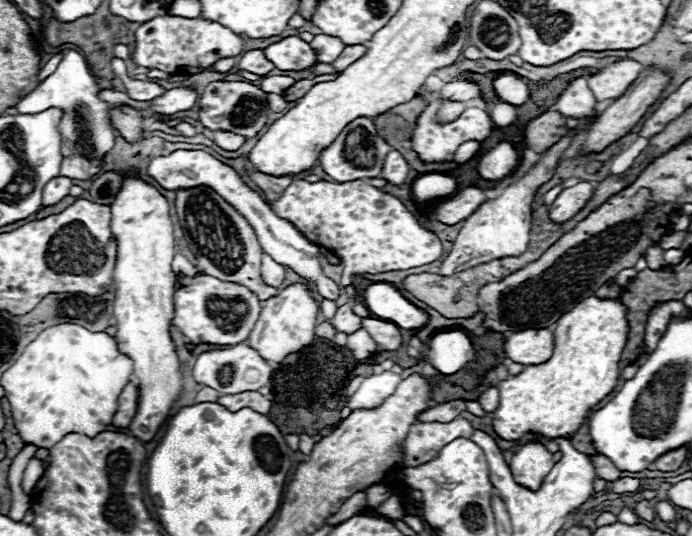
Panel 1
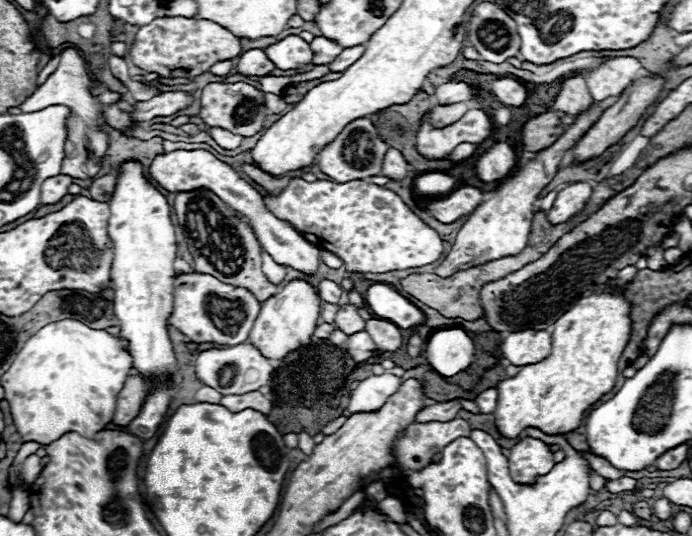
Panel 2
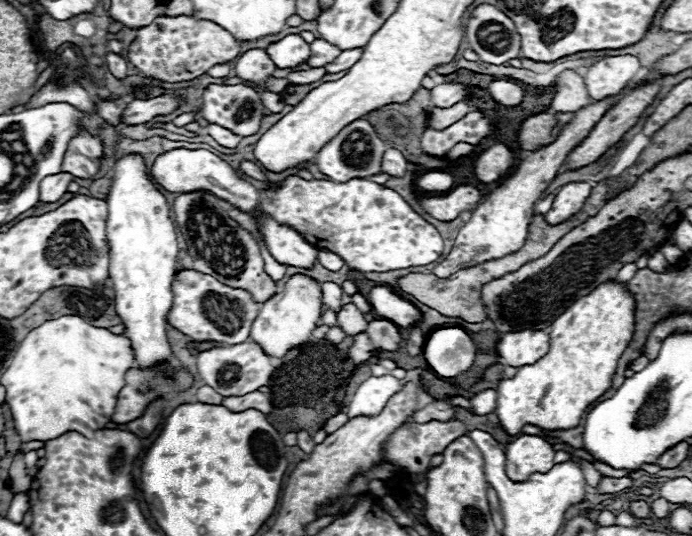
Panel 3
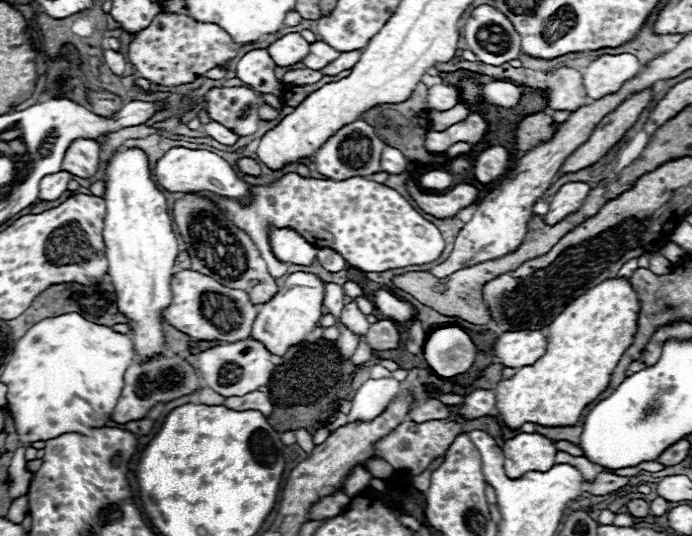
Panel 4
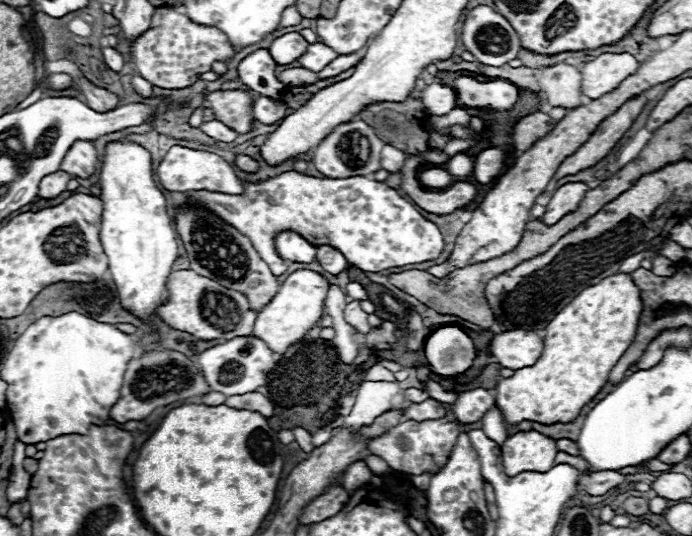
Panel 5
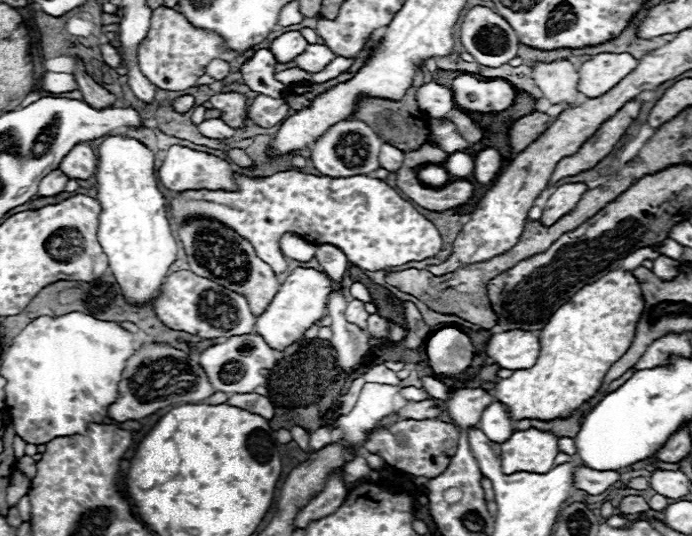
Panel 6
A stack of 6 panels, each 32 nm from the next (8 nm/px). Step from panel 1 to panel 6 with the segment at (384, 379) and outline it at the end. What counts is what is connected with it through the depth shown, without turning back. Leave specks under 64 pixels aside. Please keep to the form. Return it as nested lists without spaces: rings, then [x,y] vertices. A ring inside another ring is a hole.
[[[366,382],[358,394],[356,406],[352,408],[350,414],[340,416],[336,428],[342,430],[342,434],[346,434],[346,440],[350,444],[356,446],[364,444],[366,432],[374,428],[374,424],[382,416],[394,412],[402,404],[402,398],[398,394],[400,394],[400,386]]]

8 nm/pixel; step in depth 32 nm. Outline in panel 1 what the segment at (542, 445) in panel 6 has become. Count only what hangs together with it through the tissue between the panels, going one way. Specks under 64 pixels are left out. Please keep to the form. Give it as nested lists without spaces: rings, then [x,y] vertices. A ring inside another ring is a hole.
[[[526,444],[510,460],[510,472],[516,484],[522,484],[530,490],[542,486],[542,476],[546,476],[554,466],[552,452],[542,444]]]

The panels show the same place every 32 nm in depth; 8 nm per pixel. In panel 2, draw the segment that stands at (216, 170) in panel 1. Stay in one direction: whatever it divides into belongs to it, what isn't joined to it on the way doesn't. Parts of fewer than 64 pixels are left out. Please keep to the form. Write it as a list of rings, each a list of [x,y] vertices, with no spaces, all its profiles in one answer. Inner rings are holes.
[[[174,150],[168,154],[160,154],[152,160],[148,168],[150,176],[166,190],[170,192],[184,192],[184,190],[196,190],[196,188],[208,188],[216,192],[224,202],[228,202],[236,212],[248,218],[250,226],[254,228],[260,246],[278,262],[284,266],[290,266],[304,276],[314,276],[318,272],[320,264],[320,248],[316,244],[310,244],[292,224],[286,224],[284,220],[278,220],[264,204],[262,196],[248,184],[244,182],[238,172],[220,162],[216,156],[212,156],[206,150]],[[320,280],[318,288],[320,288],[320,298],[322,298],[324,302],[338,304],[338,298],[340,298],[340,294],[342,294],[342,288],[340,288],[336,282],[332,282],[332,280]]]

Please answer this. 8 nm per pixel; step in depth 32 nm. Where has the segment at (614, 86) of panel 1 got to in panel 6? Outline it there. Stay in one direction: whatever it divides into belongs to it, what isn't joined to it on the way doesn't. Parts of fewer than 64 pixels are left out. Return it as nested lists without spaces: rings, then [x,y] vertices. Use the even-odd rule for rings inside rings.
[[[602,52],[586,60],[580,68],[580,82],[578,90],[584,96],[602,96],[602,92],[608,92],[622,80],[622,76],[628,76],[636,68],[638,60],[626,52],[622,54],[612,54],[612,52]]]

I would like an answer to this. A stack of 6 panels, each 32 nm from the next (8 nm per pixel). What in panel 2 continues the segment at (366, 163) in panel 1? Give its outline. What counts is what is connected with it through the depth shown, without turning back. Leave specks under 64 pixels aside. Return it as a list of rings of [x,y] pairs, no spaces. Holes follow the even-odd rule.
[[[358,118],[350,122],[326,148],[322,148],[316,160],[320,170],[328,174],[334,182],[348,182],[366,176],[378,176],[386,152],[388,152],[388,144],[378,136],[374,124],[368,118]]]

